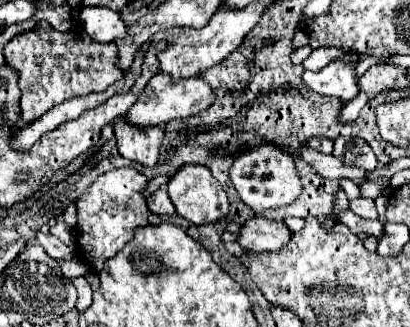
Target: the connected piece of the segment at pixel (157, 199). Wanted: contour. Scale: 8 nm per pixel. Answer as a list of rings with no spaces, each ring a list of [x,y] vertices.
[[[157,189],[151,197],[147,197],[147,207],[157,215],[175,215],[175,205],[171,203],[167,189]]]

